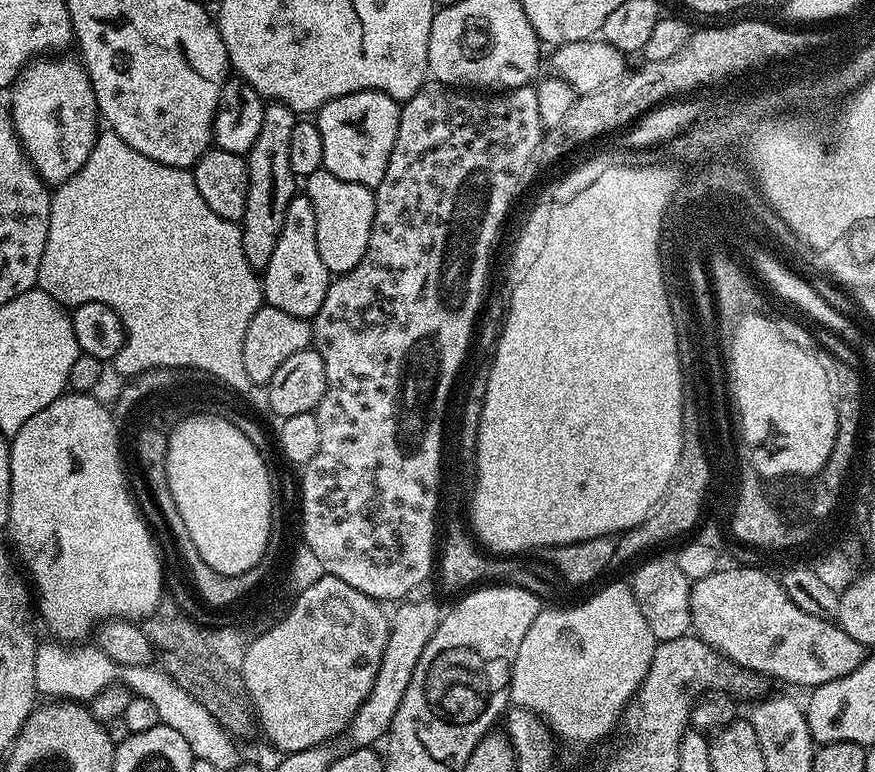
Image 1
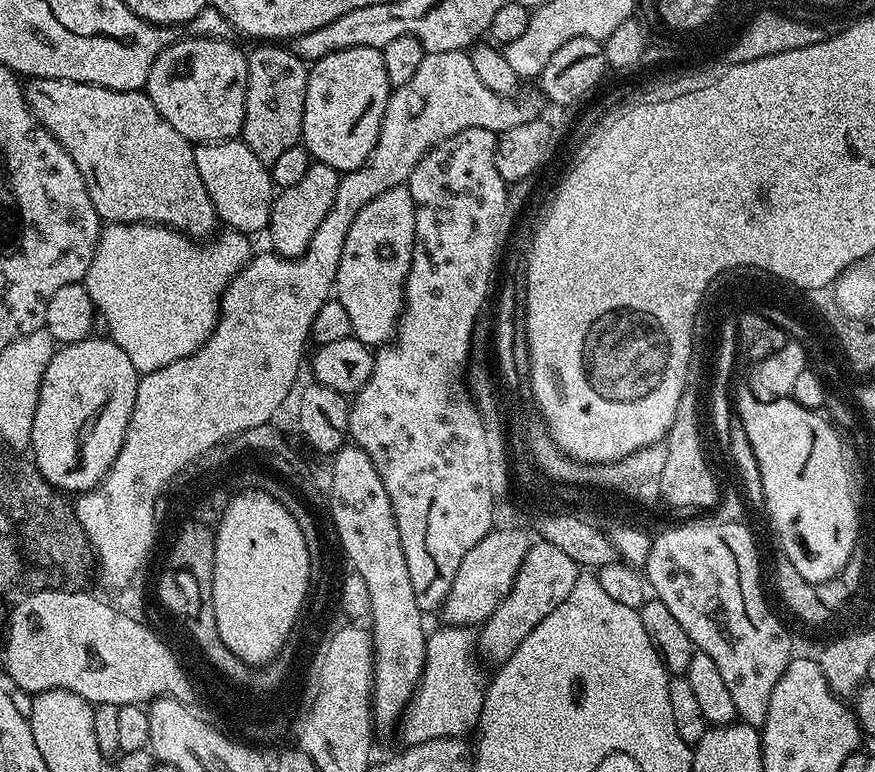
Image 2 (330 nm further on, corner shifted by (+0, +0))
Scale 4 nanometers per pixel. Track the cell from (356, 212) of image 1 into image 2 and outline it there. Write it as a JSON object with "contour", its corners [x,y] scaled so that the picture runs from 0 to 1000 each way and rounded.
{"contour":[[[465,241],[447,244],[418,262],[400,288],[391,334],[386,339],[382,386],[391,391],[400,411],[402,434],[422,448],[438,448],[455,430],[457,404],[462,400],[462,363],[469,350],[475,268]]]}

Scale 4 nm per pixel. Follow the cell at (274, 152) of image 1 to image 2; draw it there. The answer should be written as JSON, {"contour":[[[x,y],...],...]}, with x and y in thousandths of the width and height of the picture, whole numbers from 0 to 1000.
{"contour":[[[302,54],[282,69],[283,105],[277,180],[301,212],[307,215],[331,189],[344,185],[353,84],[334,69],[333,61]]]}

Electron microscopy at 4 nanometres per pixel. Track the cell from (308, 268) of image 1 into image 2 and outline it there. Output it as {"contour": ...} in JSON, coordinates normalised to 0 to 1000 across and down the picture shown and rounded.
{"contour":[[[358,211],[350,227],[337,241],[323,245],[312,258],[304,306],[311,310],[310,325],[317,332],[344,332],[354,319],[354,308],[359,308],[359,298],[373,282],[377,267],[382,267],[382,251],[386,251],[386,236],[390,224],[377,215]]]}

